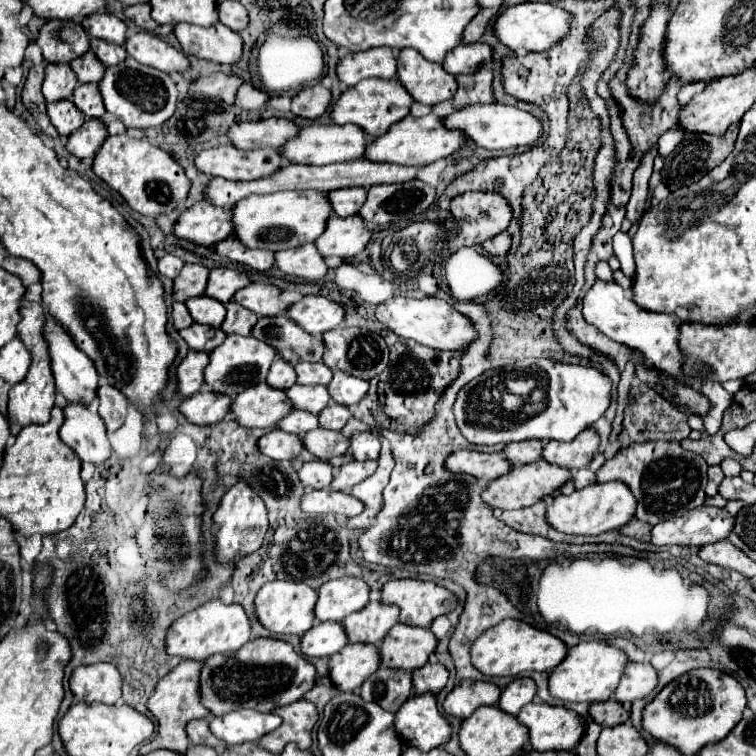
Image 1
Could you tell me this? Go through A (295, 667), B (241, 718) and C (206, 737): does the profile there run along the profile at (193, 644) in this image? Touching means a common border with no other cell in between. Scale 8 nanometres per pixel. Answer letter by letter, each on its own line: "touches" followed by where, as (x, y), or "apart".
A: touches (227, 651)
B: apart
C: apart

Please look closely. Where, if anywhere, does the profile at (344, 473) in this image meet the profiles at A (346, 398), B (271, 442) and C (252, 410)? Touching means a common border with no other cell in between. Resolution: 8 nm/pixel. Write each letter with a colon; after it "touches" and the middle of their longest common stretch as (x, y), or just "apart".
A: apart
B: apart
C: apart

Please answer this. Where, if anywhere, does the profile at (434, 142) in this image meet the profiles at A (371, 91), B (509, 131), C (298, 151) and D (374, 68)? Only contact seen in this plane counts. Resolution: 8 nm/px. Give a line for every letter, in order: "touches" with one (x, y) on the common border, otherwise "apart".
A: touches (389, 127)
B: touches (457, 130)
C: touches (366, 147)
D: apart

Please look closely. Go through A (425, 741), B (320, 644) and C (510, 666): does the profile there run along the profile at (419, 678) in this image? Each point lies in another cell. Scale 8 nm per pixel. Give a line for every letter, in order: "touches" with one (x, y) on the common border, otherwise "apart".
A: touches (424, 693)
B: apart
C: apart

